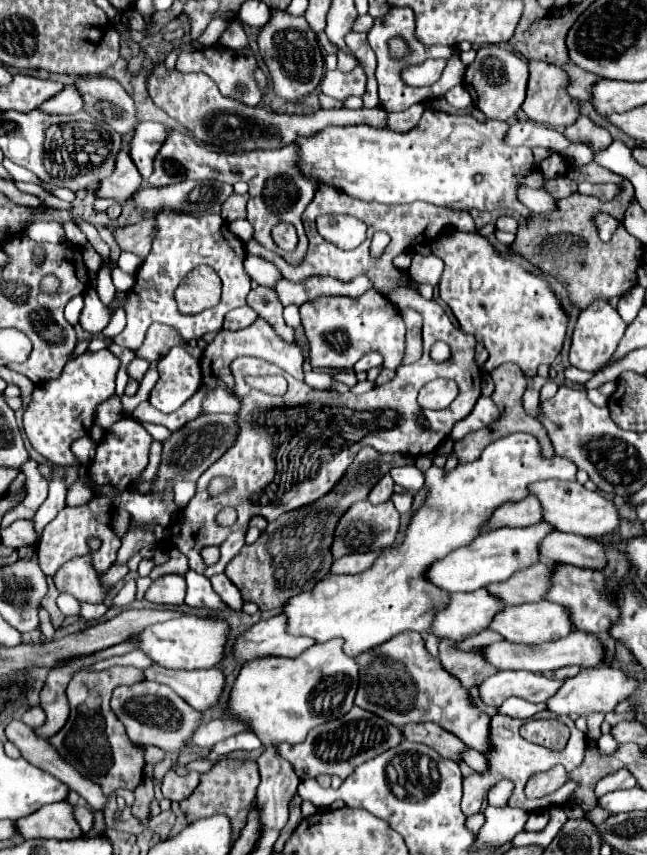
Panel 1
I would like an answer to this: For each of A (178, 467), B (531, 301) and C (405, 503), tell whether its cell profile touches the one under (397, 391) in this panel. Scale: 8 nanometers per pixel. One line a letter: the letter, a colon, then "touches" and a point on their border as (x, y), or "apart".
A: touches (226, 451)
B: touches (469, 333)
C: apart

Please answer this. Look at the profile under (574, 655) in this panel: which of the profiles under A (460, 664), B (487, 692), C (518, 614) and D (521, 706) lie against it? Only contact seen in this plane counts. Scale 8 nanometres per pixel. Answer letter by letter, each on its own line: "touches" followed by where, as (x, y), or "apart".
A: touches (487, 660)
B: touches (524, 670)
C: touches (538, 643)
D: apart

